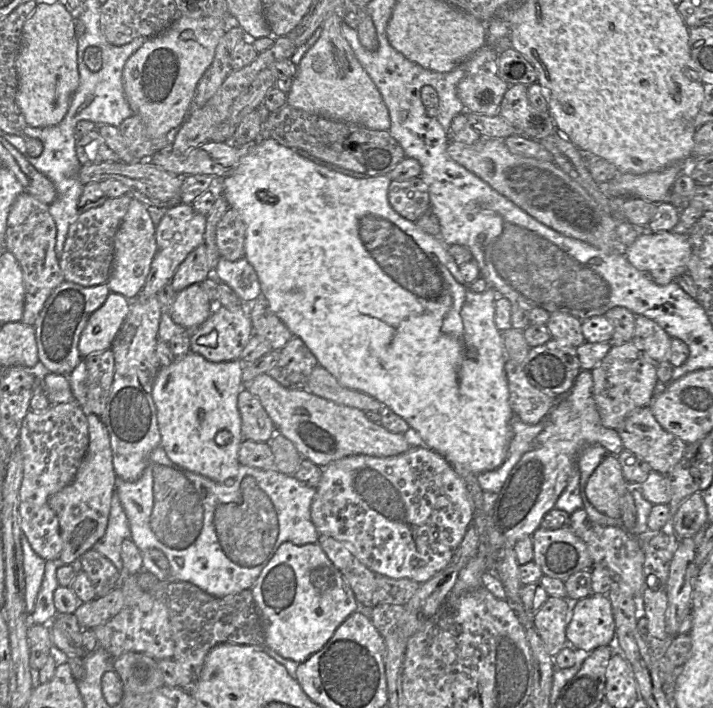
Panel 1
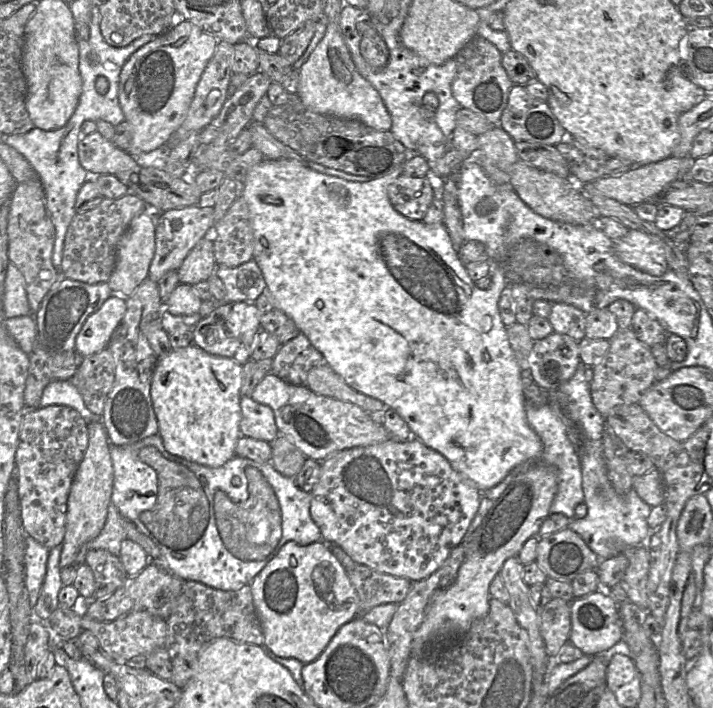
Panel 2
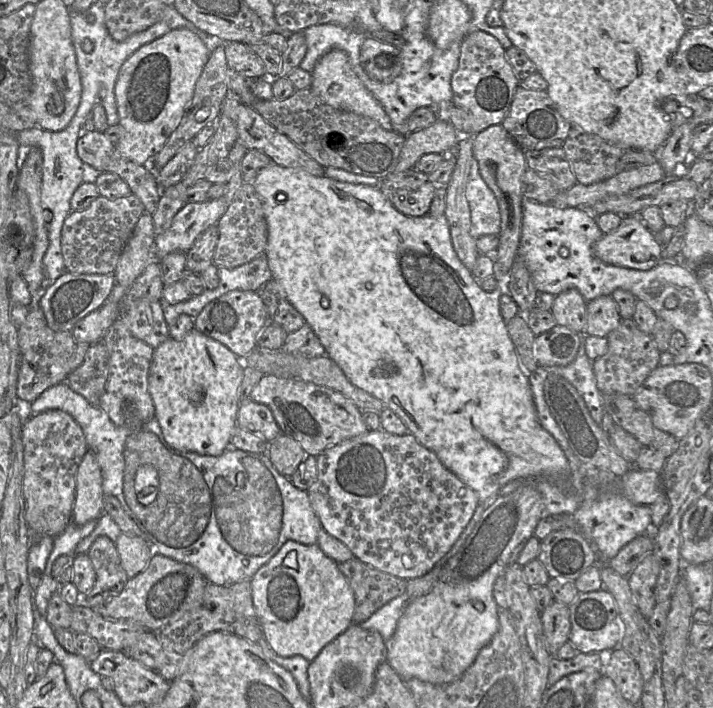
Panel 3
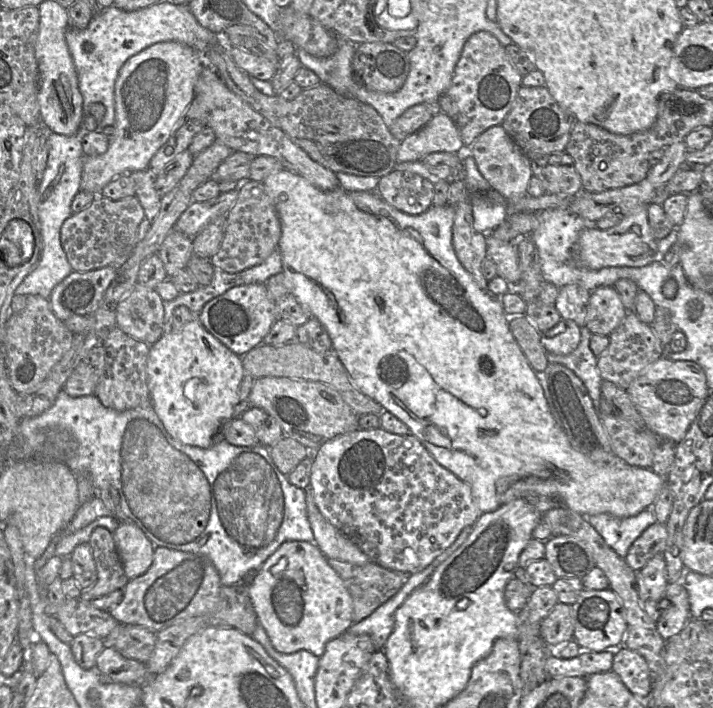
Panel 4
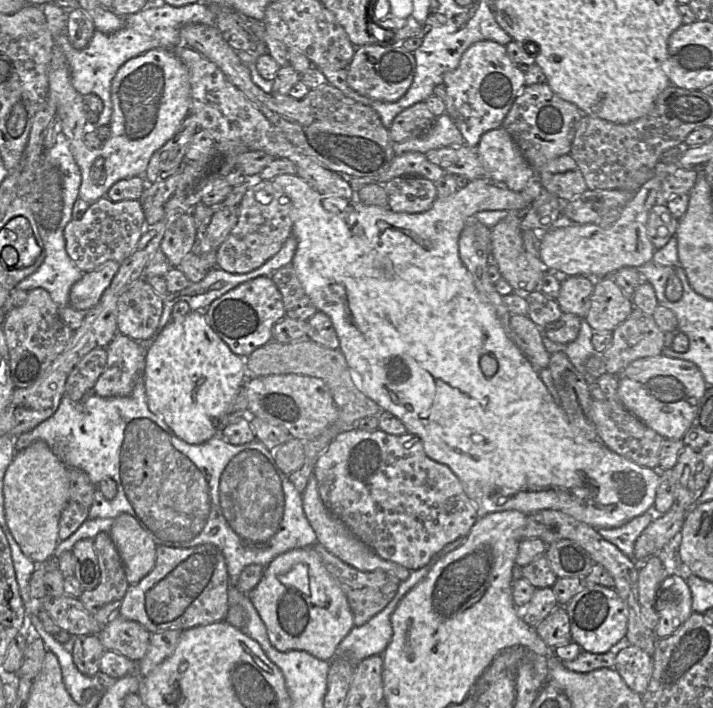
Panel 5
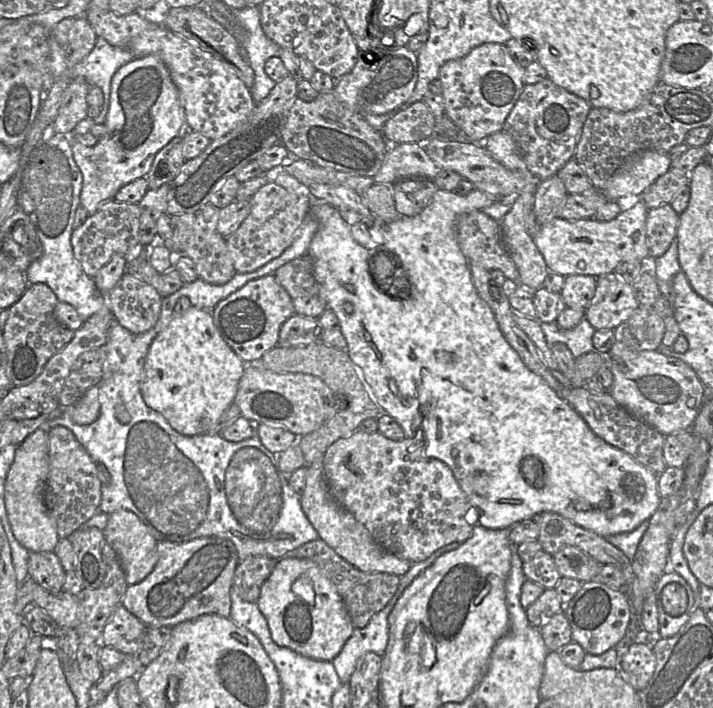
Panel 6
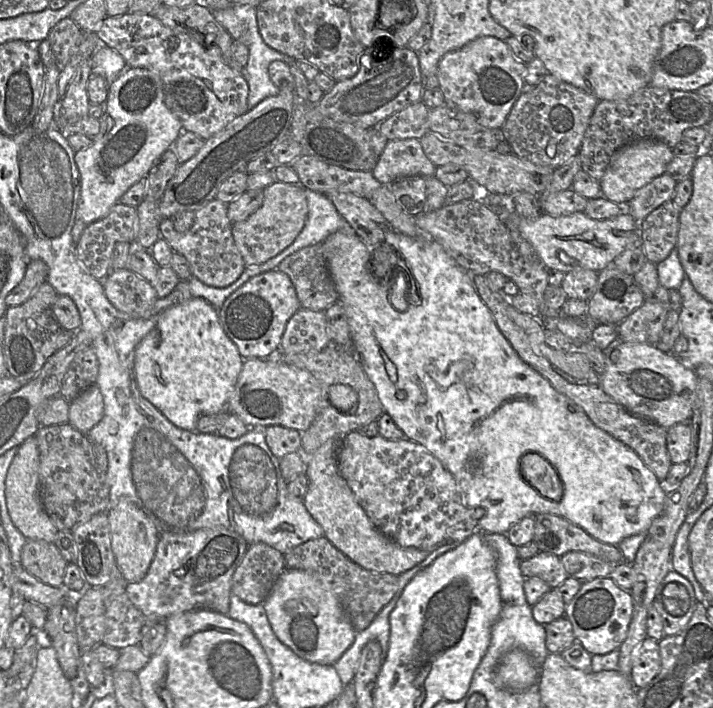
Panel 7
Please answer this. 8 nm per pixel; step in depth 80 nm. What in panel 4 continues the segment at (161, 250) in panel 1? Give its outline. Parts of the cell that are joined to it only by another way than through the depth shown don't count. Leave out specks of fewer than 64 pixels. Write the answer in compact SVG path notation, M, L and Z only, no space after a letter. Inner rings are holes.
M238 189L221 193L219 196L204 202L192 202L181 214L174 229L193 238L215 218L226 215L238 197Z

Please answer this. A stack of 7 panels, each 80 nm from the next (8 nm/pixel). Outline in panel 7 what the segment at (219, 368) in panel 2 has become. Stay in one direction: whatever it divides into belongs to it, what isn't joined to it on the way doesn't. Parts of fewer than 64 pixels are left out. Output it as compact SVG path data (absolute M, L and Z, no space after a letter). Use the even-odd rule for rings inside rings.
M192 297L184 304L174 304L160 315L156 326L142 339L135 351L134 369L141 395L176 427L195 431L201 416L227 410L244 363L237 346L225 333L218 309L203 298Z

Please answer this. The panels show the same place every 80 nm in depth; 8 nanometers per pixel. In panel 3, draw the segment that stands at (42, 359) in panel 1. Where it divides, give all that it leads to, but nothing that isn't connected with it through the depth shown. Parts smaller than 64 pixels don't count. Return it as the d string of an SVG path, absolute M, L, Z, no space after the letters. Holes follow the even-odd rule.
M65 272L35 299L42 309L47 325L55 332L72 332L75 324L100 308L109 298L115 278L113 274L73 274Z

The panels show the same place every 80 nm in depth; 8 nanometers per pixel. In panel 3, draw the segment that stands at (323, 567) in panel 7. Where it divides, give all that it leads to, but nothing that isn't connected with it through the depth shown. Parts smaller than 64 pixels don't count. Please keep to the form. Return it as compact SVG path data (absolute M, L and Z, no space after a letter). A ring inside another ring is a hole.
M356 558L338 563L355 596L354 623L362 623L385 604L405 593L407 581Z

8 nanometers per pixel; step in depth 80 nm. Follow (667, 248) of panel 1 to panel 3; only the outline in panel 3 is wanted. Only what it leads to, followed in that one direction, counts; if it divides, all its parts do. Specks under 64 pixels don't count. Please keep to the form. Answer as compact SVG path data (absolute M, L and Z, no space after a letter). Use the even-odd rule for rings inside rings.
M638 215L622 218L620 225L604 234L594 245L594 254L601 261L637 270L650 270L663 260L663 245Z

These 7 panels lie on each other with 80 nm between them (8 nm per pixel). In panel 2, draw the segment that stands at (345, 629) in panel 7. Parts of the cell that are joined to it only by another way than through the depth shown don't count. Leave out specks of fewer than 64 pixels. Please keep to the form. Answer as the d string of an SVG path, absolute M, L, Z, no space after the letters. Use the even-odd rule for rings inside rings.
M325 541L309 545L286 542L250 583L253 601L264 634L263 647L282 658L294 658L304 665L314 661L337 631L359 616L359 597L347 572Z

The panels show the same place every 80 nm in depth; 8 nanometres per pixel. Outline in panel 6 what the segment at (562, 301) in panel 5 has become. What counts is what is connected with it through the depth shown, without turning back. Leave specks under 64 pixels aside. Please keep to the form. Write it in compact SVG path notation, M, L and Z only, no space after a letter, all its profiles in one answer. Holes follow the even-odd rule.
M569 275L564 277L560 295L566 307L586 310L595 293L595 288L595 277L589 275Z

